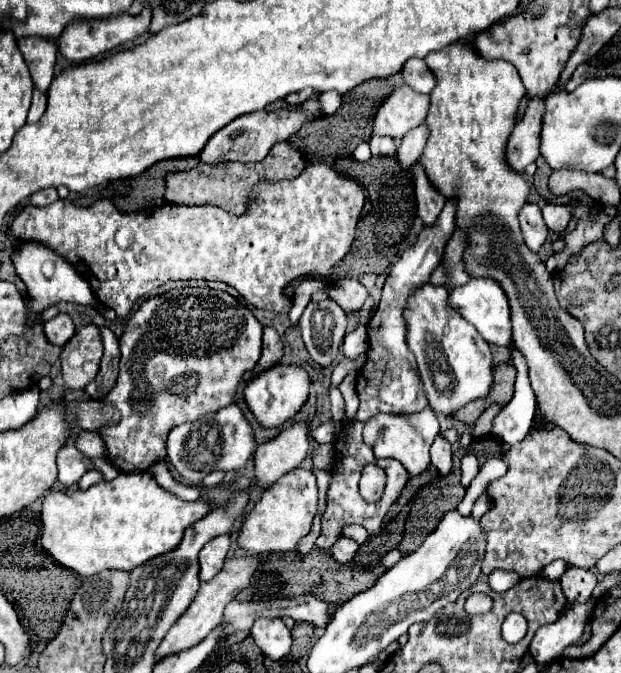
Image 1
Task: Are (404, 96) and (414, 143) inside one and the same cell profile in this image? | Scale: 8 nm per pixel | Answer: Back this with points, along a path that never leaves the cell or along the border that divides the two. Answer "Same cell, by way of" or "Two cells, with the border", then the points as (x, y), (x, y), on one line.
Two cells, with the border (402, 139), (408, 132), (411, 132), (414, 128), (417, 128), (418, 126), (421, 126), (424, 123)

